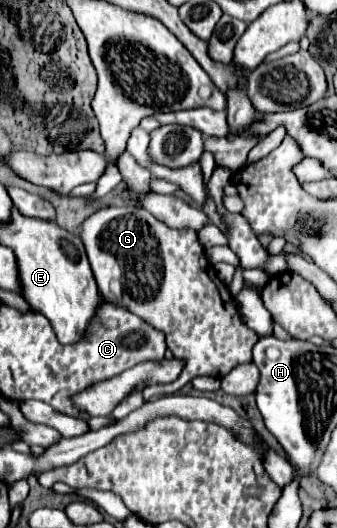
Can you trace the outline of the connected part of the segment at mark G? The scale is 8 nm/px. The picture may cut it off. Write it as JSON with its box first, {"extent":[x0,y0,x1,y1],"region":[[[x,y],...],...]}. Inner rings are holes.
{"extent":[80,206,258,402],"region":[[[108,206],[96,210],[90,218],[84,220],[80,238],[86,246],[102,300],[116,306],[124,306],[156,330],[164,332],[168,350],[178,360],[184,360],[184,368],[174,382],[154,384],[142,392],[144,402],[156,396],[170,396],[196,376],[224,378],[238,364],[252,362],[252,346],[256,344],[258,336],[240,320],[236,304],[232,302],[226,286],[216,280],[216,272],[210,266],[194,230],[172,230],[138,206]]]}

